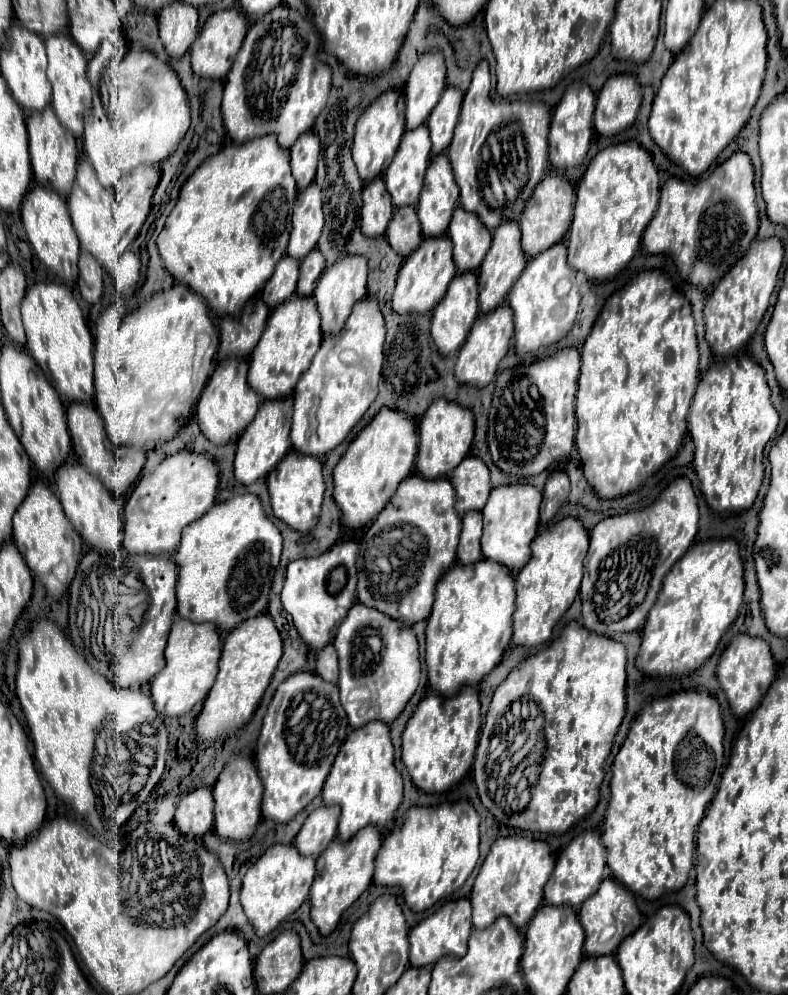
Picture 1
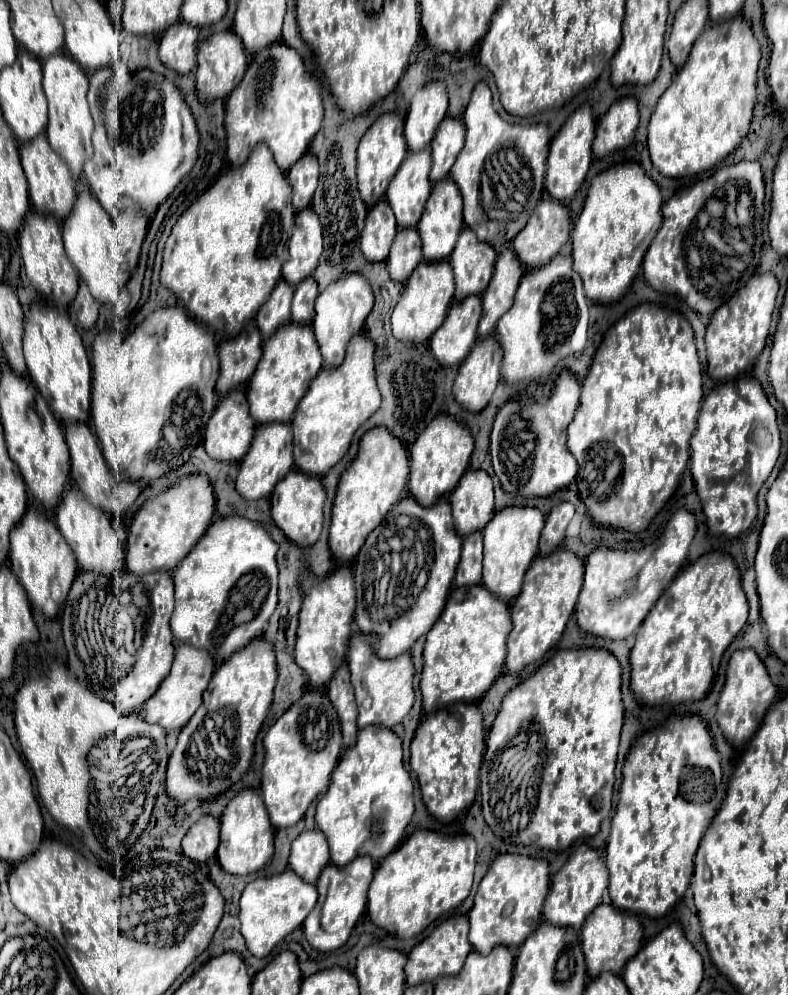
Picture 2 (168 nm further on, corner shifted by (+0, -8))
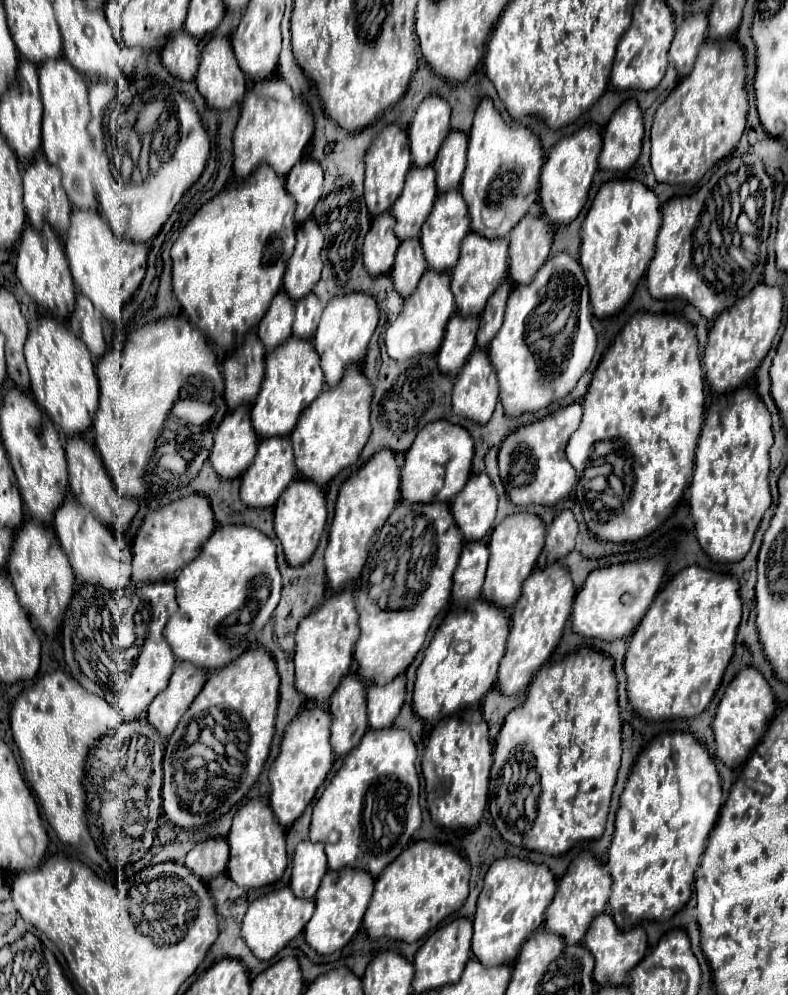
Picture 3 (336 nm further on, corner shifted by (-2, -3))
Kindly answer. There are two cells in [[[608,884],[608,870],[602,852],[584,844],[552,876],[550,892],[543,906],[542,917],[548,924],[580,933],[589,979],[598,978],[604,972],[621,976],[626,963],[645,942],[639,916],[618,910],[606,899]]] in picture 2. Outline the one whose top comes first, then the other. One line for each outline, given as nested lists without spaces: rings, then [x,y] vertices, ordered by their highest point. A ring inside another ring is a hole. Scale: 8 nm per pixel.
[[[588,844],[580,846],[552,876],[542,911],[543,920],[552,926],[580,931],[585,919],[607,898],[608,870],[603,854]]]
[[[607,899],[589,914],[579,933],[589,979],[598,978],[604,972],[621,976],[626,963],[645,942],[639,916],[618,910]]]

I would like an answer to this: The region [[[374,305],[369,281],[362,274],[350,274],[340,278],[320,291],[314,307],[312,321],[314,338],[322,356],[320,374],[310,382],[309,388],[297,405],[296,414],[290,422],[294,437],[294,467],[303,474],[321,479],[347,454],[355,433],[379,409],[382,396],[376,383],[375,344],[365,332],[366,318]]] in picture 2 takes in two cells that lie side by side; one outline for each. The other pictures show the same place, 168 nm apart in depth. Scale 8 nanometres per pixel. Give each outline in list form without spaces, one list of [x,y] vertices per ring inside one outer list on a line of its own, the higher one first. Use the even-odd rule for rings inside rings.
[[[350,274],[340,278],[320,291],[314,307],[312,321],[314,338],[321,351],[322,367],[337,369],[345,360],[348,344],[356,334],[365,332],[366,318],[374,305],[374,296],[369,281],[362,274]]]
[[[366,332],[356,334],[348,344],[345,360],[337,369],[322,367],[320,374],[297,405],[290,422],[294,437],[294,467],[321,479],[347,454],[355,433],[379,409],[382,396],[376,383],[375,344]]]

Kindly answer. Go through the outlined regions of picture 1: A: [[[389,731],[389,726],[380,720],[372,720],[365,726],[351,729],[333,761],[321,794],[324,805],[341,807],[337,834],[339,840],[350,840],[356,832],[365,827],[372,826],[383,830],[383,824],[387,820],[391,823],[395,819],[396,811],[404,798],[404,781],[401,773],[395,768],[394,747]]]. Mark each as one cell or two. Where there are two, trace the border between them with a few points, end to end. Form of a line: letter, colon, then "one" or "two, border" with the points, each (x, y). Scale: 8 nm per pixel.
A: one

